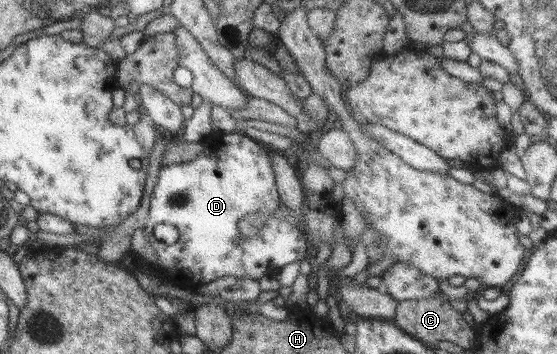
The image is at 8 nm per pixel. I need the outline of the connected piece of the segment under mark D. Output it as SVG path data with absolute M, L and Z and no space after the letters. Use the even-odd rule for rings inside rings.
M214 131L209 138L203 140L203 145L202 152L192 161L170 163L160 168L158 179L150 194L148 220L141 229L144 231L146 241L156 252L158 265L166 269L176 267L180 271L190 271L192 275L198 275L196 286L200 286L226 275L252 280L259 280L261 277L275 278L284 265L304 259L310 250L305 236L298 227L284 218L268 216L268 220L264 220L260 230L252 237L242 238L238 232L237 223L244 215L256 211L272 215L272 211L278 207L278 203L281 203L268 154L270 147L238 131L230 133ZM158 223L167 223L176 227L178 231L176 242L167 245L152 236L152 229Z

